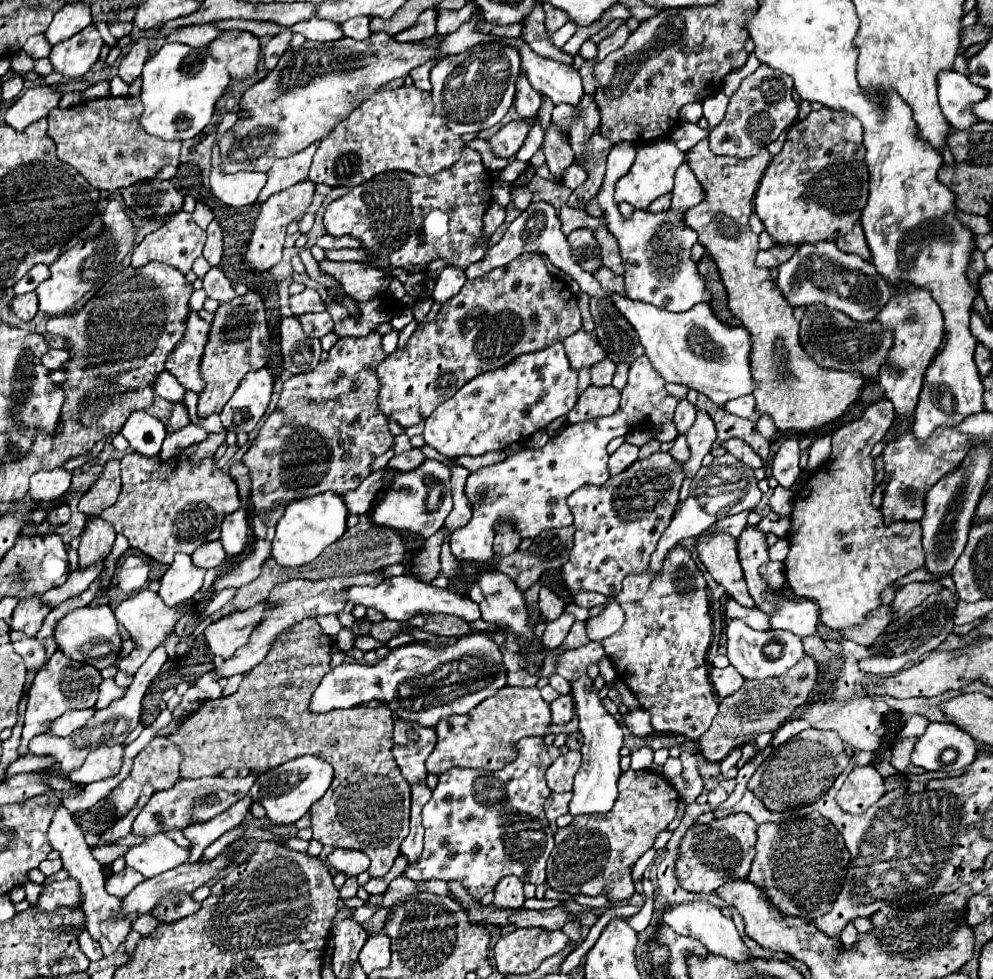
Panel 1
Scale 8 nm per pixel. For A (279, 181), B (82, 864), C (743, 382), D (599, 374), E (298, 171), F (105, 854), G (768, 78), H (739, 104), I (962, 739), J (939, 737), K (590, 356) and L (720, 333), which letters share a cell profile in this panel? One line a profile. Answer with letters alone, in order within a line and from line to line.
A E
B
C L
D
F
G H
I J
K

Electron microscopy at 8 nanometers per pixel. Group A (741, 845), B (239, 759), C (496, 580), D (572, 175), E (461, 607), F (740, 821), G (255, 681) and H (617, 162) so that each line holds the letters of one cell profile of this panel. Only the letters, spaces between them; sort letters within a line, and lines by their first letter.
A F
B G
C
D
E
H

